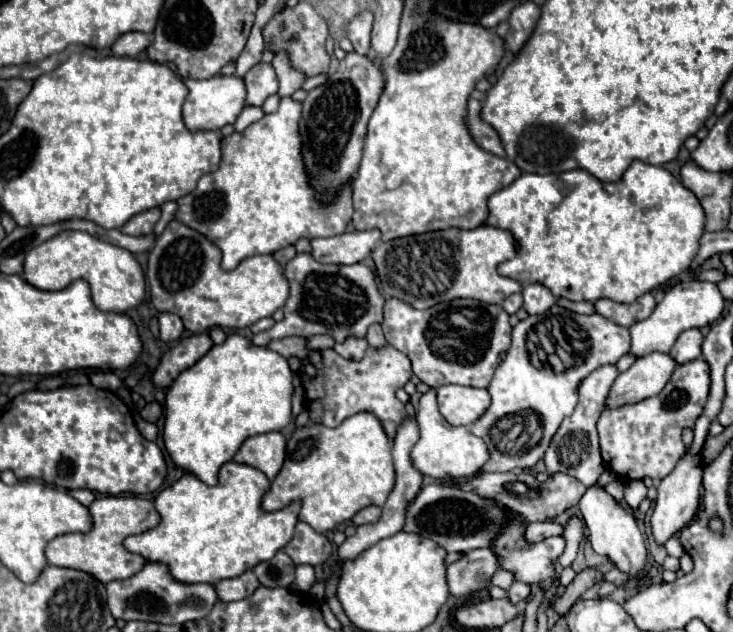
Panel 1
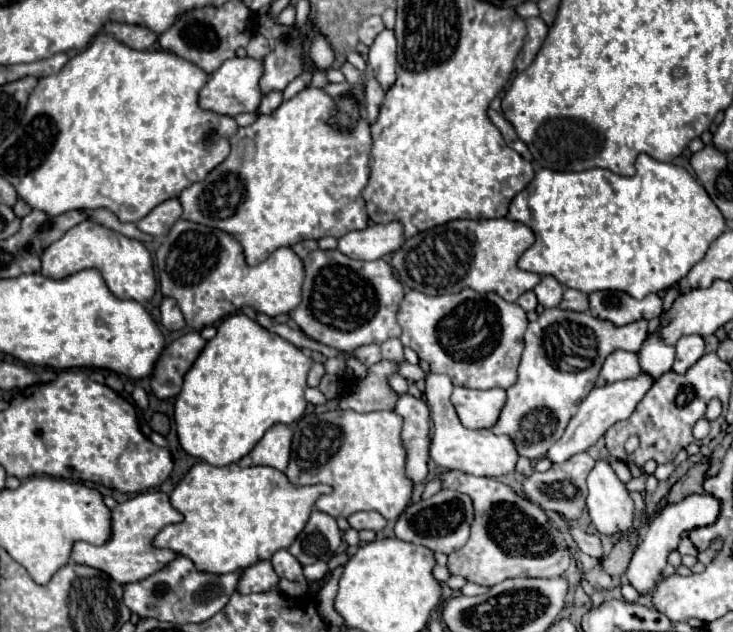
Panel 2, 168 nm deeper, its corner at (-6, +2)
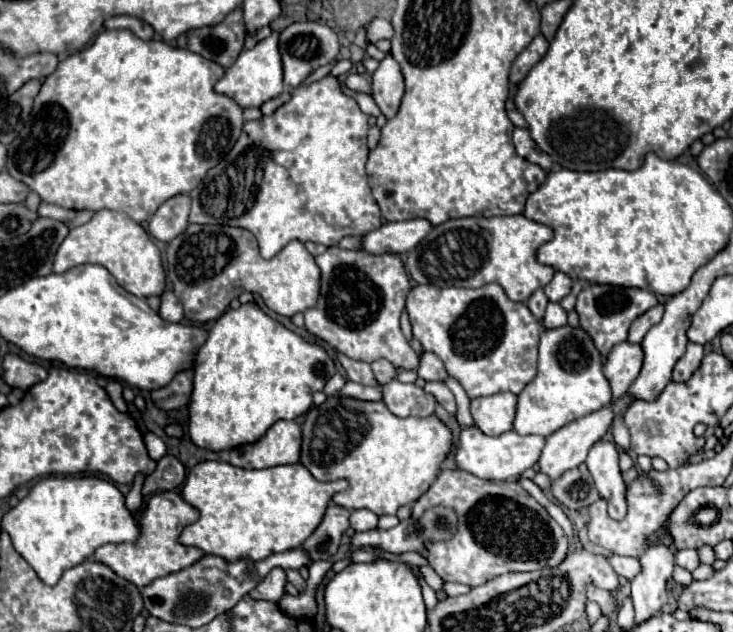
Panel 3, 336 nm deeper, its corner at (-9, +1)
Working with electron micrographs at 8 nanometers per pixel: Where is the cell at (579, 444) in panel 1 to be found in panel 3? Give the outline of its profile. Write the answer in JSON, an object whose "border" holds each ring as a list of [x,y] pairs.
{"border":[[[618,343],[612,347],[604,361],[604,375],[612,387],[612,395],[620,397],[628,391],[630,383],[638,377],[642,369],[642,347],[632,343]]]}

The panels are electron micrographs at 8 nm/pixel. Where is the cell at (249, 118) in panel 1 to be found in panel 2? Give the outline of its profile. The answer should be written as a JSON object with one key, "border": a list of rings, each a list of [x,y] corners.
{"border":[[[273,90],[273,92],[265,94],[265,98],[261,100],[261,104],[259,104],[257,112],[259,112],[259,114],[271,114],[273,110],[277,110],[277,108],[279,108],[279,104],[281,104],[281,102],[283,102],[283,92]]]}

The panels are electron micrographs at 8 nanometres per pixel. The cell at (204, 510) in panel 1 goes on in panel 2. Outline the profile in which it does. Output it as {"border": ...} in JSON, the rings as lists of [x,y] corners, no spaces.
{"border":[[[197,462],[185,478],[179,482],[179,486],[171,492],[171,504],[177,508],[185,520],[181,524],[165,526],[153,544],[157,548],[169,548],[181,556],[187,556],[195,562],[195,566],[203,572],[211,574],[227,574],[235,572],[239,568],[253,566],[261,560],[271,560],[271,556],[277,550],[285,550],[293,544],[293,540],[299,536],[299,532],[305,528],[311,510],[315,508],[315,502],[319,496],[329,494],[331,486],[315,484],[315,486],[293,486],[285,472],[269,468],[269,466],[251,466],[241,468],[237,464],[229,466],[211,466],[207,462]]]}

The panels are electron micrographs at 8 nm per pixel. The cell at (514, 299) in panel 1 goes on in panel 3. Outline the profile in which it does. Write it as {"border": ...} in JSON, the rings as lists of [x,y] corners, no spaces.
{"border":[[[538,289],[538,291],[534,291],[534,293],[530,295],[530,299],[528,299],[526,305],[528,305],[528,309],[532,311],[532,315],[534,315],[536,319],[542,319],[542,317],[544,317],[544,311],[546,311],[546,305],[548,305],[548,299],[546,299],[544,291]]]}

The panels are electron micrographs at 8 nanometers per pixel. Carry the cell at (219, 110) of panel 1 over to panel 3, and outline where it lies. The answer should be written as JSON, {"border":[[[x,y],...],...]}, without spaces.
{"border":[[[274,31],[268,39],[256,43],[252,49],[244,49],[242,55],[234,61],[234,65],[226,69],[224,77],[218,79],[218,83],[214,85],[214,91],[234,99],[242,109],[260,107],[268,99],[274,99],[282,91],[286,91],[282,83],[282,61],[280,61],[278,36],[279,33]]]}

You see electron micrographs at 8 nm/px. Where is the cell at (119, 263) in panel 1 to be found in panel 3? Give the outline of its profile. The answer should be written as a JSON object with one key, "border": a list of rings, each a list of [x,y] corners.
{"border":[[[98,211],[88,223],[70,229],[68,237],[56,251],[54,273],[66,273],[82,263],[98,263],[106,267],[118,285],[136,297],[162,295],[166,285],[158,247],[150,241],[142,225],[132,221],[124,211]]]}

